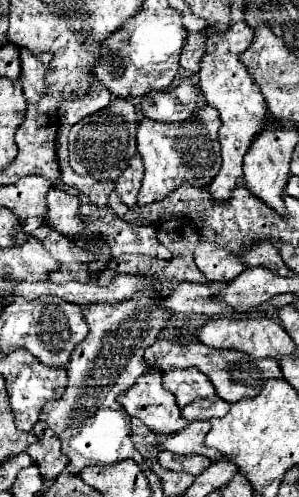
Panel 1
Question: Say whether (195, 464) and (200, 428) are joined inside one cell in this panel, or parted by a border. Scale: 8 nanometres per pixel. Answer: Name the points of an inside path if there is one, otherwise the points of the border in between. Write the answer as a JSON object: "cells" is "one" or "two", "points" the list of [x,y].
{"cells":"two","points":[[159,451],[176,453],[176,455],[206,455],[206,457],[211,458],[213,462]]}

